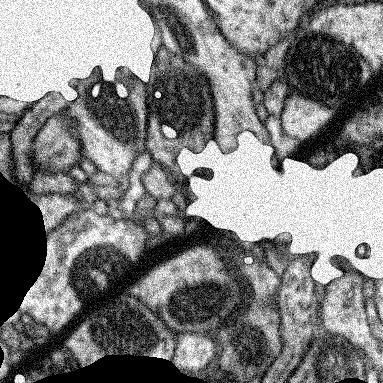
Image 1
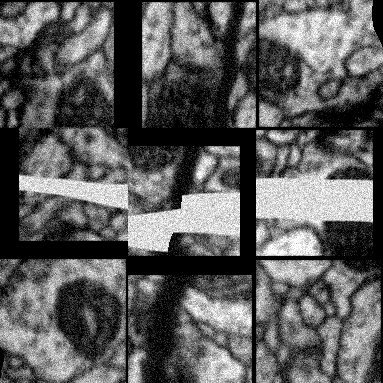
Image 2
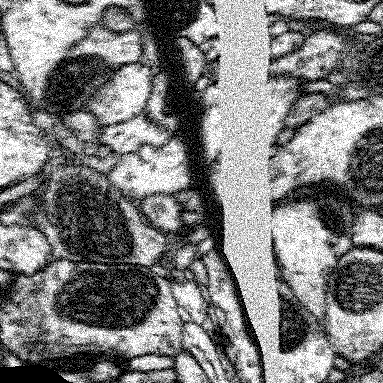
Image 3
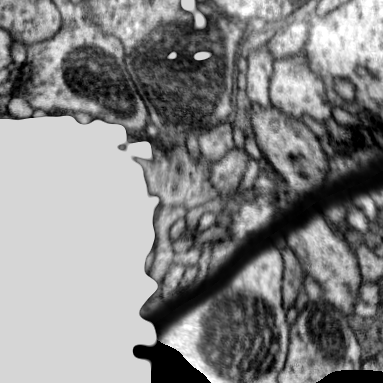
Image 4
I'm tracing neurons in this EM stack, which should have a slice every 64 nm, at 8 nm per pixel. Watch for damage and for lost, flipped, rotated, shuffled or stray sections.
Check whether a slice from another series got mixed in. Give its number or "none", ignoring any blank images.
none

